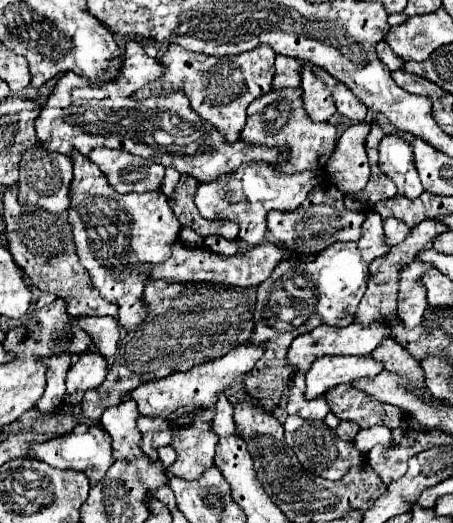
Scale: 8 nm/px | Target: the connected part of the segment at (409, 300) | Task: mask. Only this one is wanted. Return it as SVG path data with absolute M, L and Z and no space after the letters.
M414 259L410 265L406 265L400 271L398 317L406 329L422 325L422 317L428 301L426 301L426 289L420 281L420 275L424 275L428 269L430 265L424 265Z

